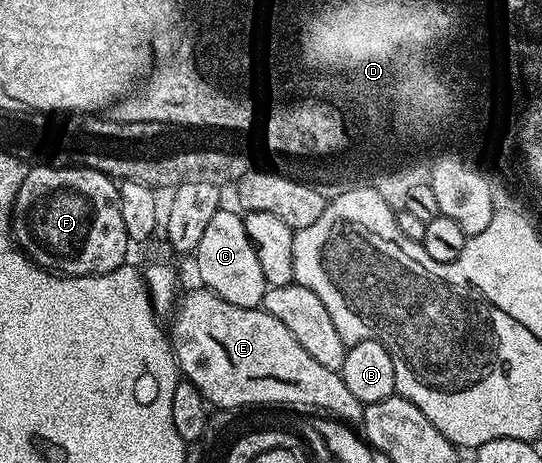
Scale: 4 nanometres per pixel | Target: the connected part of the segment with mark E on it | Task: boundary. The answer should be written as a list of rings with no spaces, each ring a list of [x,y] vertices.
[[[207,288],[199,289],[190,291],[185,298],[183,295],[177,301],[174,307],[174,313],[170,318],[170,321],[172,321],[170,341],[172,351],[176,357],[176,365],[179,373],[187,381],[192,382],[194,388],[198,388],[198,392],[202,392],[204,401],[208,403],[209,407],[236,412],[239,411],[239,406],[313,406],[316,412],[323,412],[325,415],[331,416],[333,419],[339,419],[343,423],[359,423],[364,406],[358,400],[358,396],[354,396],[354,392],[350,392],[350,388],[346,388],[342,376],[337,371],[331,370],[330,368],[322,368],[322,364],[318,364],[318,360],[314,360],[314,356],[310,356],[310,352],[306,352],[306,348],[302,348],[302,344],[298,344],[298,340],[294,340],[294,336],[290,336],[289,330],[281,322],[274,320],[274,316],[270,316],[263,308],[254,310],[250,308],[238,308],[234,304],[222,300],[217,294],[212,293]]]

